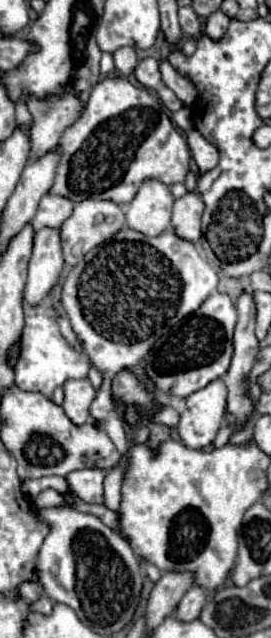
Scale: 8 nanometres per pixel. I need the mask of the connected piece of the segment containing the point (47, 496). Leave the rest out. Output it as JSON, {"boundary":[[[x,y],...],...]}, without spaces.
{"boundary":[[[46,489],[38,495],[38,507],[40,509],[48,509],[48,507],[64,507],[66,499],[62,493],[54,491],[54,489]]]}

